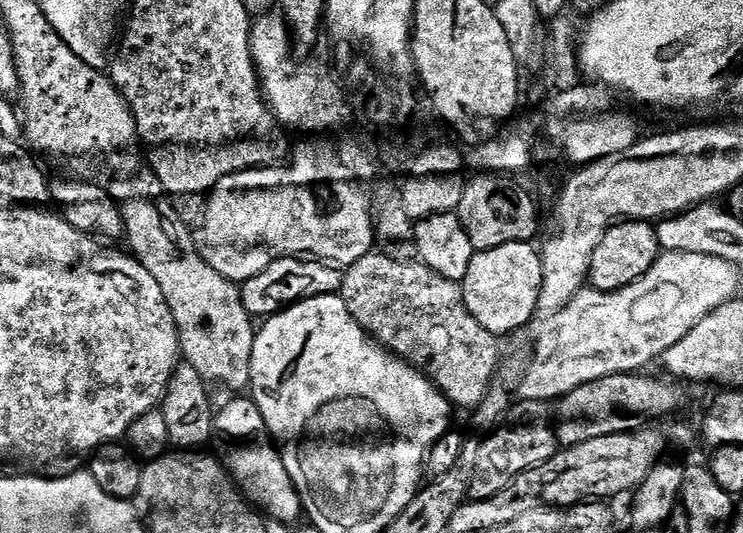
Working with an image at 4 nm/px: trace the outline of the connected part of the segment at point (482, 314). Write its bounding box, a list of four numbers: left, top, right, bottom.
[462,240,544,332]

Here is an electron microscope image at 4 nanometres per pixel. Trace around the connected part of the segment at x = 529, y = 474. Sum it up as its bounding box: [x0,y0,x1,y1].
[510,426,663,506]

